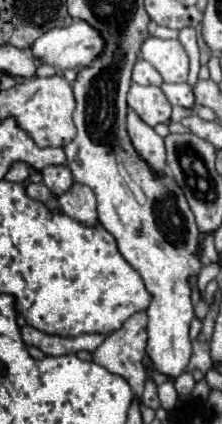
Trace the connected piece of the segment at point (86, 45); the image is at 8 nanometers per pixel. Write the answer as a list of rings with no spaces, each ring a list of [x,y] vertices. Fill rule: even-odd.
[[[75,20],[69,26],[53,28],[31,46],[33,56],[41,64],[57,68],[83,68],[93,64],[93,58],[105,50],[105,40],[85,20]]]

